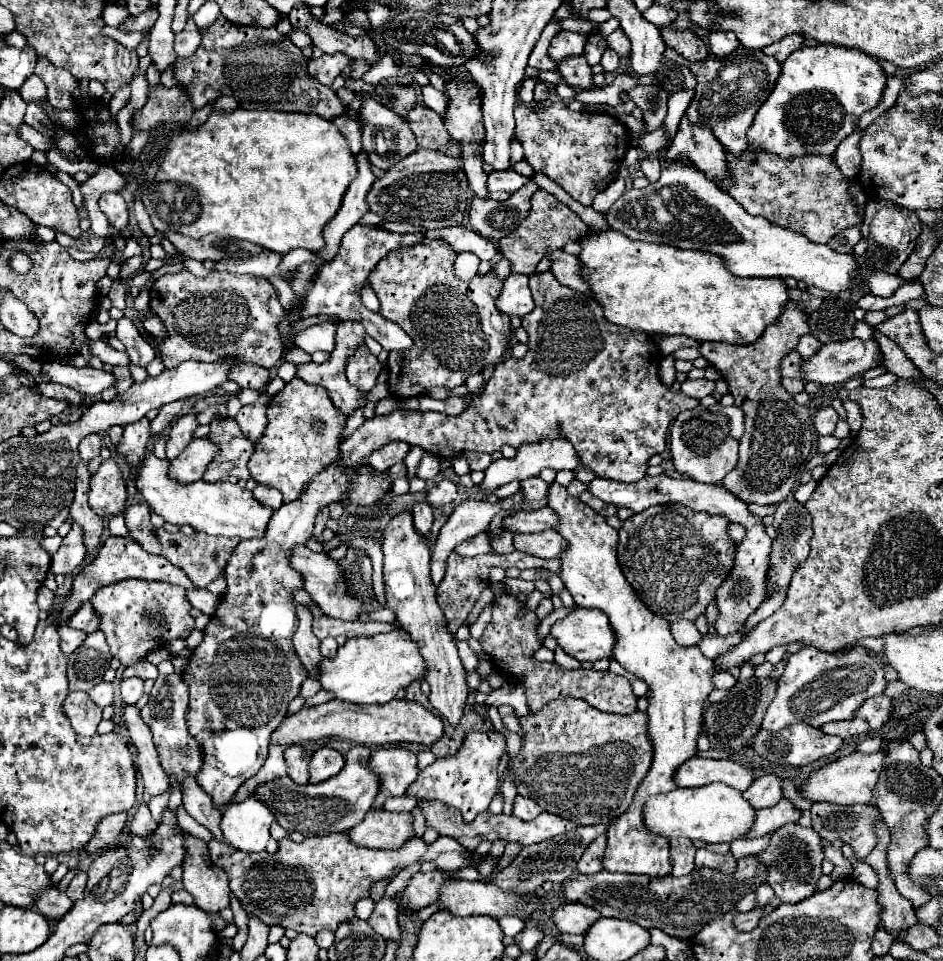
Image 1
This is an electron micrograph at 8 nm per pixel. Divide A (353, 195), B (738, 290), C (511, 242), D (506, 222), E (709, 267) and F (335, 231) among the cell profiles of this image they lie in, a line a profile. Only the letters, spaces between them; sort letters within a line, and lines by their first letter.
A F
B E
C
D

